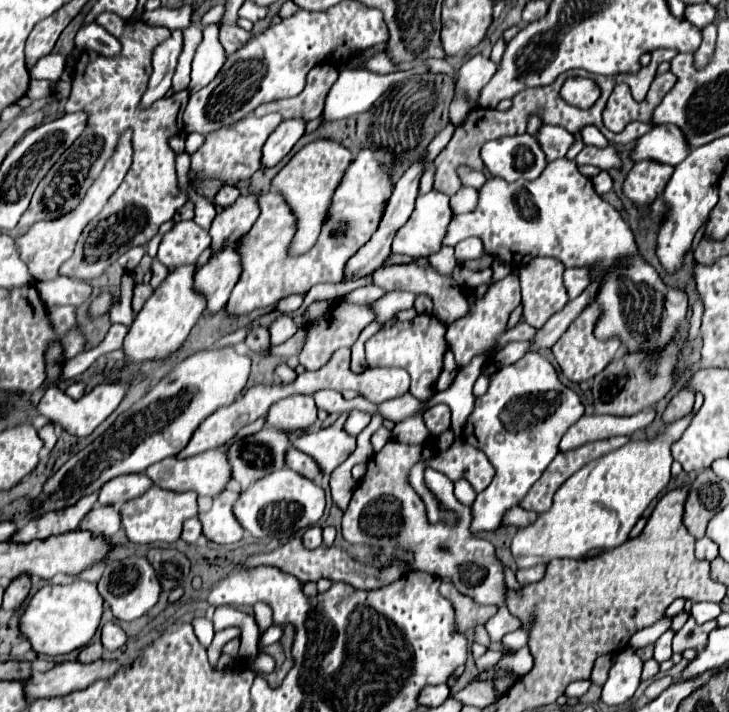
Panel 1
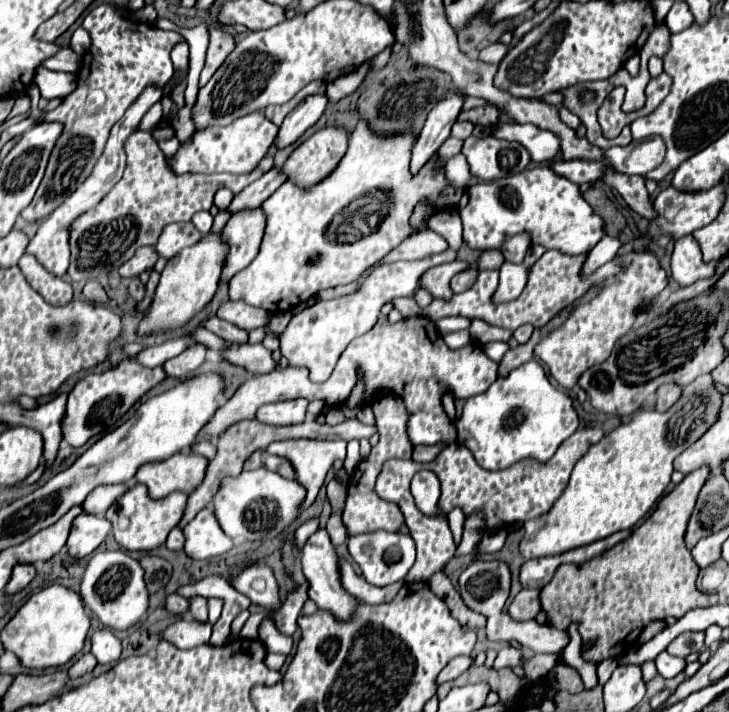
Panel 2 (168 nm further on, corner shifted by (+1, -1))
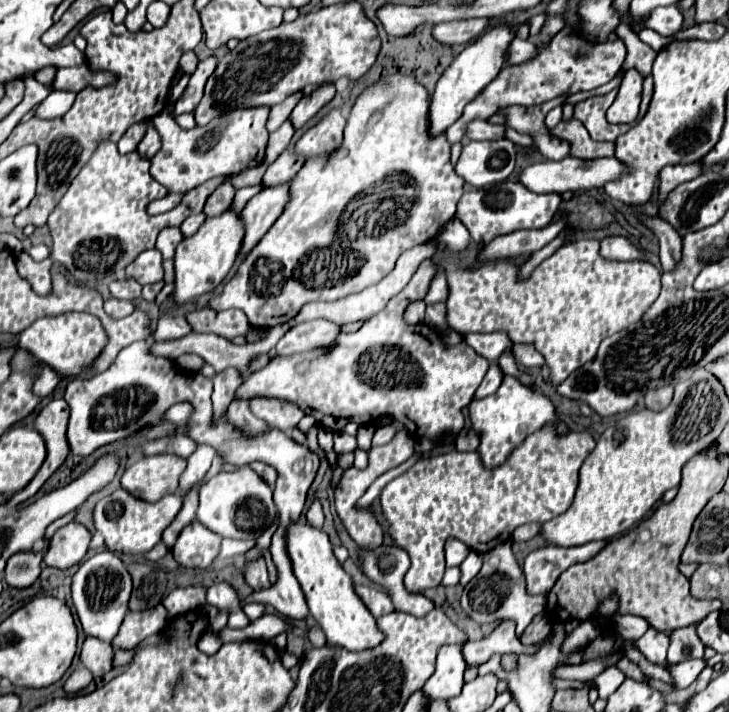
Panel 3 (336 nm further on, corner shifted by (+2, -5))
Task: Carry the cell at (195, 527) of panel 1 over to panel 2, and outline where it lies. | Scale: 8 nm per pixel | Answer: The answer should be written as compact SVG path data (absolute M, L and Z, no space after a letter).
M175 527L169 537L167 537L167 549L171 551L177 551L177 549L183 549L183 529L181 527Z

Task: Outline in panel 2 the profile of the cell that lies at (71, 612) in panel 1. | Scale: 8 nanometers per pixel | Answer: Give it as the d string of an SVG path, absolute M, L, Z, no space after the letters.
M51 585L31 595L17 615L1 631L1 641L7 651L13 651L25 667L59 667L77 655L83 645L91 619L81 595L63 585Z

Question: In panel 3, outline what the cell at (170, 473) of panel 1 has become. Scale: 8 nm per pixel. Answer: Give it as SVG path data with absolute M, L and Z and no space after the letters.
M174 453L142 457L126 467L120 477L122 489L144 501L158 501L168 493L178 491L178 477L186 469L186 461Z

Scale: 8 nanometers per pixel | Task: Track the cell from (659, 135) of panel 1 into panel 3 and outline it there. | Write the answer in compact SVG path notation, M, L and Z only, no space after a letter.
M562 159L562 161L542 161L528 165L520 173L520 183L526 185L534 193L564 193L564 191L576 191L576 189L592 189L592 187L602 187L606 181L612 181L620 177L626 171L626 167L614 159L594 159L594 161L582 161L582 159Z

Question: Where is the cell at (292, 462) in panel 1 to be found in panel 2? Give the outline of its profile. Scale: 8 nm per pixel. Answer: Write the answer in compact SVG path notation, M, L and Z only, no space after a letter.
M265 455L265 467L283 475L285 479L295 479L295 471L293 471L289 459L283 459L283 457L277 457L277 455Z

